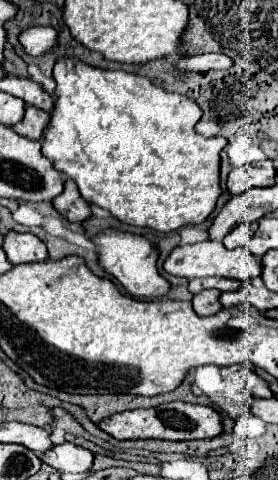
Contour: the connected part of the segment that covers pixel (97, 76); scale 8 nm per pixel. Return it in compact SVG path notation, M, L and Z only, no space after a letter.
M62 57L62 59L56 61L54 79L56 79L56 101L54 101L54 111L52 111L50 123L42 133L42 153L52 159L56 171L66 173L68 177L72 177L78 183L80 195L88 203L94 203L98 207L108 209L122 223L136 225L136 227L150 227L150 229L156 229L156 231L162 231L162 233L176 231L184 225L198 225L214 211L216 199L222 193L222 189L220 189L220 151L226 147L228 141L224 137L206 139L206 137L202 137L194 131L194 125L202 117L202 109L196 105L196 101L192 101L192 99L188 99L186 95L180 95L180 93L164 91L162 87L154 85L152 79L148 79L148 77L126 73L126 71L104 71L104 69L98 69L98 67L86 65L82 61L74 61L70 57Z

